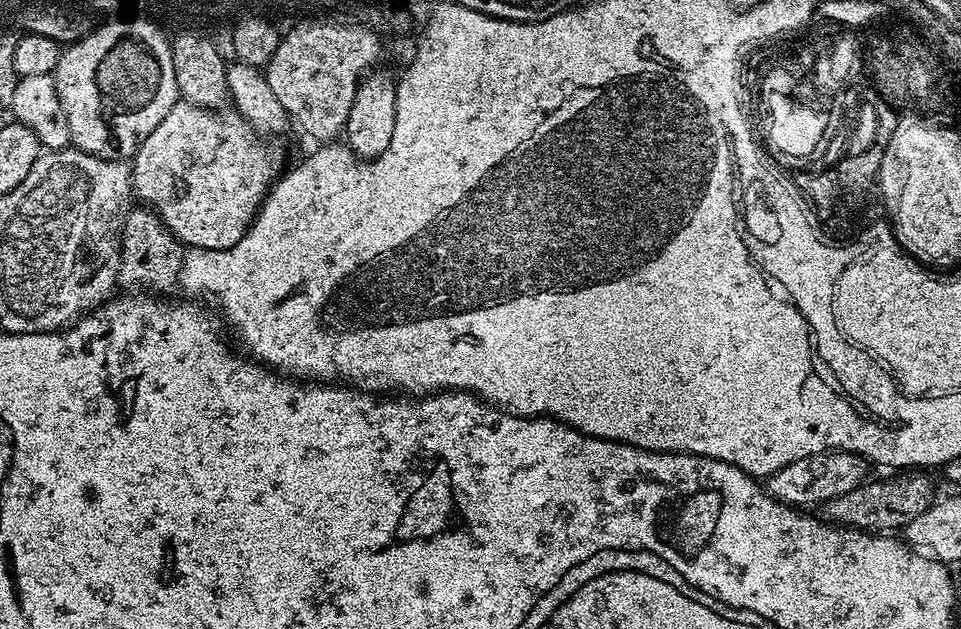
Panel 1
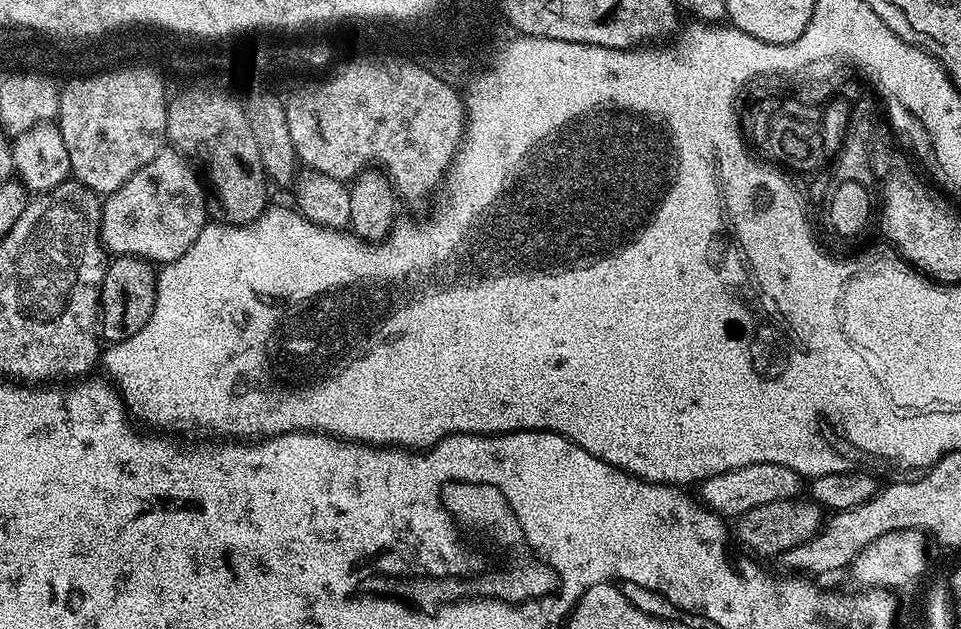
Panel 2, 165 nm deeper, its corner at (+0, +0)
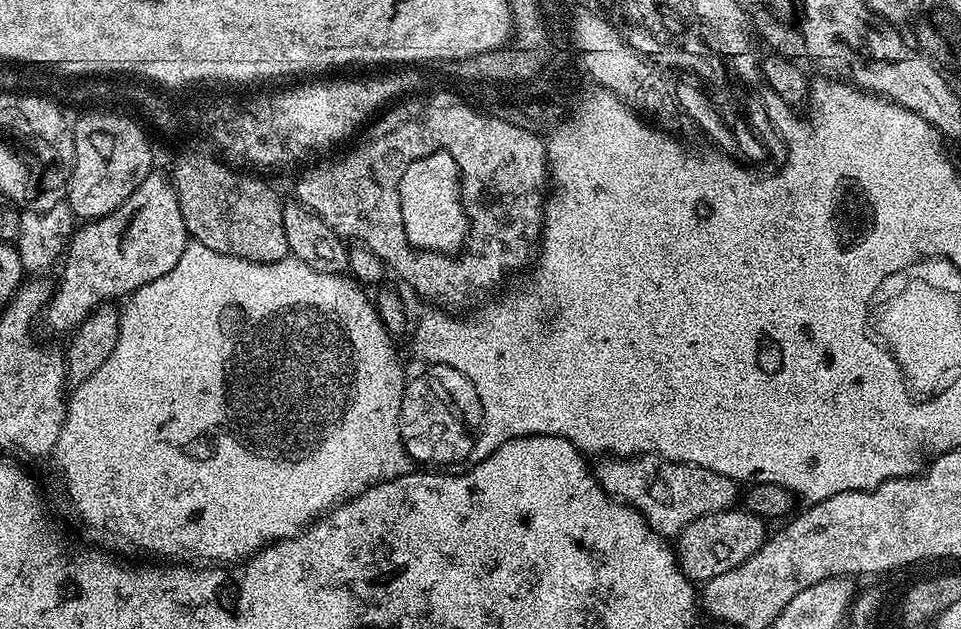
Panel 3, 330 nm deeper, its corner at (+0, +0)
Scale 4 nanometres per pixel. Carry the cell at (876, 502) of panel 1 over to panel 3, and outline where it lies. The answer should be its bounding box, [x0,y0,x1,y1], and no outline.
[674,507,770,582]

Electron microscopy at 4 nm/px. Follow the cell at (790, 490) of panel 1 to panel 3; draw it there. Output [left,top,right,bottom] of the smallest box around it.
[595,456,737,538]

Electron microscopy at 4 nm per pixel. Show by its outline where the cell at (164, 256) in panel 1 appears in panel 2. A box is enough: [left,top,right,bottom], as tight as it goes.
[98,256,157,345]

